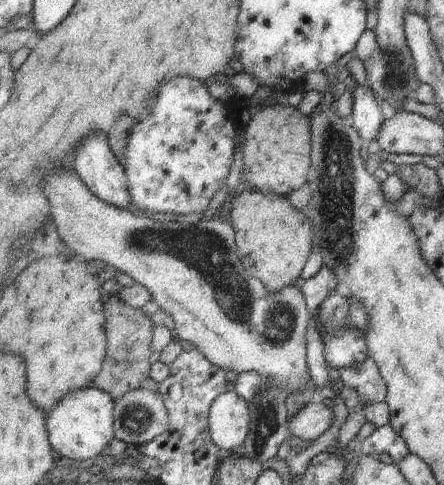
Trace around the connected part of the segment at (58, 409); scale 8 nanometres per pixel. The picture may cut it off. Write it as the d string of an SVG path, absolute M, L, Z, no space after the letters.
M91 386L71 392L55 406L53 412L46 414L47 430L50 441L58 456L67 456L78 465L87 465L106 452L111 440L116 437L114 397L103 389Z

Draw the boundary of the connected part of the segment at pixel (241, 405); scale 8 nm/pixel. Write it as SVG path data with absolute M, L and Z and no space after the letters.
M236 391L220 394L211 406L210 433L225 452L243 449L250 432L250 406Z

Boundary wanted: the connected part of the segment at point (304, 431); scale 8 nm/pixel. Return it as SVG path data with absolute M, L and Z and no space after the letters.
M308 403L301 408L288 422L289 432L301 440L314 441L321 438L331 428L335 414L325 404Z

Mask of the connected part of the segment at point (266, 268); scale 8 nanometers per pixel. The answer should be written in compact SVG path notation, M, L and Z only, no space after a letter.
M253 188L246 189L232 200L232 225L236 232L238 255L246 271L258 278L269 292L279 292L281 288L291 286L303 276L303 268L313 252L314 225L307 218L306 213L293 207L286 197L265 196Z

